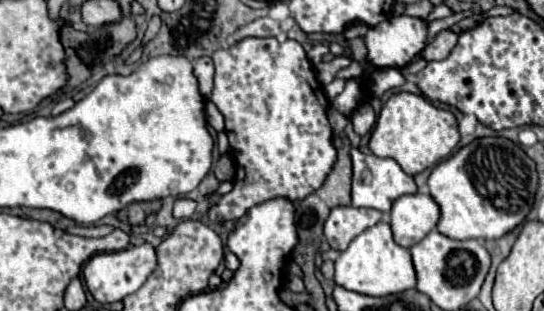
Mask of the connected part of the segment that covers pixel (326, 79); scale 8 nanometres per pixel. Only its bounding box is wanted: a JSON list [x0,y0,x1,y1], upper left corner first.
[316,57,352,83]

